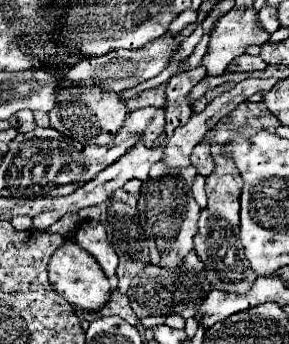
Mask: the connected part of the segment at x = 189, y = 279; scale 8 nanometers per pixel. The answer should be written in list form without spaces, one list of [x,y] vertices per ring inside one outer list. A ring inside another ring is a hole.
[[[192,250],[186,260],[182,262],[182,268],[174,268],[170,272],[168,268],[158,268],[154,264],[146,264],[142,272],[138,272],[130,284],[130,290],[126,296],[130,298],[130,306],[138,318],[146,316],[170,316],[170,314],[180,314],[180,308],[196,306],[200,304],[208,292],[212,290],[210,282],[206,280],[204,274],[204,264],[198,260],[196,252]]]

